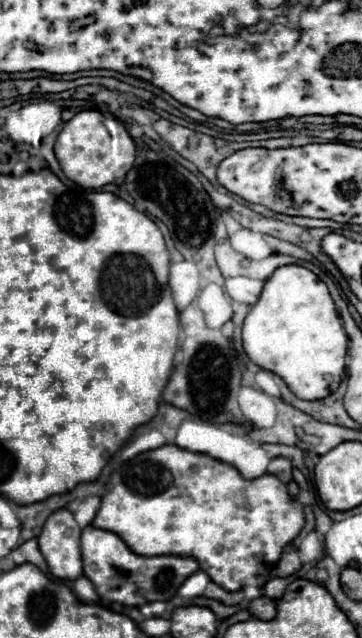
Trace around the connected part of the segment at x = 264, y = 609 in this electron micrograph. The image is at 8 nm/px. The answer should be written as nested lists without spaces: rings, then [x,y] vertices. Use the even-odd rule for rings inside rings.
[[[260,595],[258,599],[254,599],[254,601],[250,603],[250,613],[252,613],[254,617],[258,617],[258,619],[264,619],[264,621],[274,619],[274,615],[276,615],[276,603],[274,603],[272,599]]]

